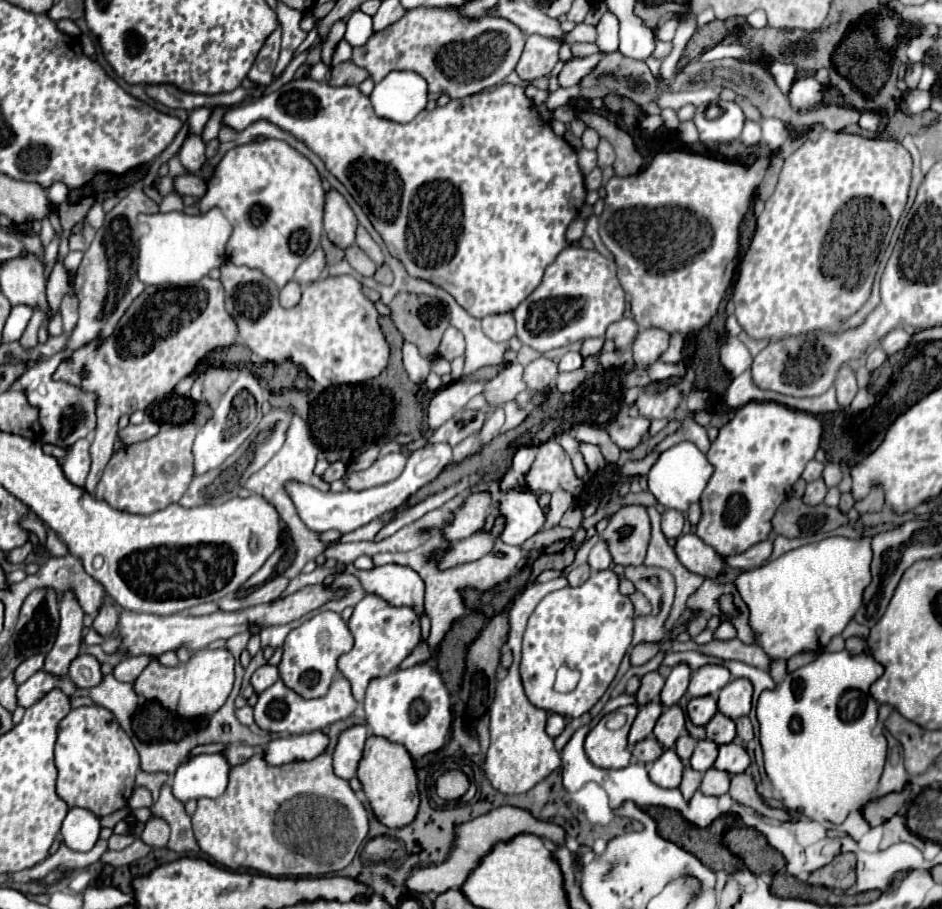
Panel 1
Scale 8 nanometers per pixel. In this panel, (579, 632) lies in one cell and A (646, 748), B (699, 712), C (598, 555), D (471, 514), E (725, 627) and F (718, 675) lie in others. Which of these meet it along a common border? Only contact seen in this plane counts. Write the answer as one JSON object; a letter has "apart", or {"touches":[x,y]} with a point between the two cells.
{"A":"apart","B":"apart","C":{"touches":[600,570]},"D":"apart","E":"apart","F":"apart"}

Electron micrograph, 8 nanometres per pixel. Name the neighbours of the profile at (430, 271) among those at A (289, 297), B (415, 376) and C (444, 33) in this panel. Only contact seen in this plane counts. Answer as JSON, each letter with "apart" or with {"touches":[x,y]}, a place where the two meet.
{"A":"apart","B":"apart","C":{"touches":[468,95]}}

